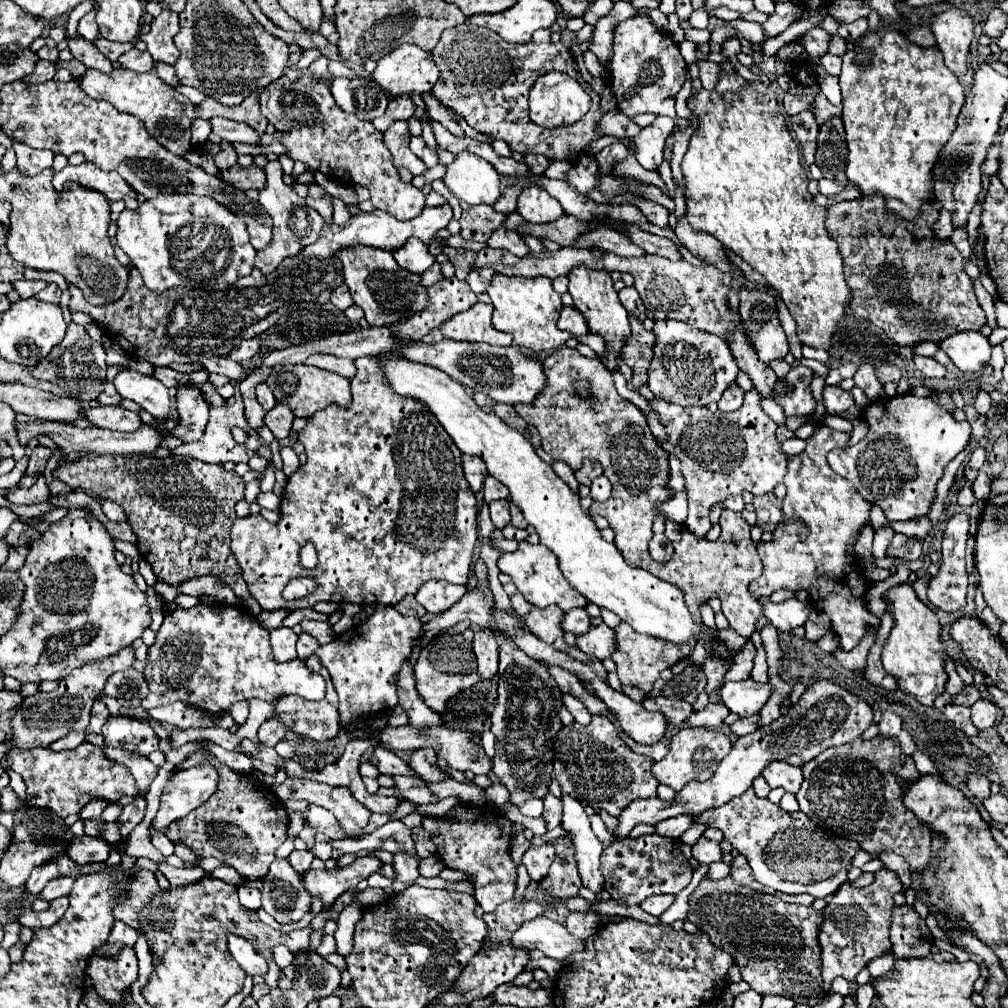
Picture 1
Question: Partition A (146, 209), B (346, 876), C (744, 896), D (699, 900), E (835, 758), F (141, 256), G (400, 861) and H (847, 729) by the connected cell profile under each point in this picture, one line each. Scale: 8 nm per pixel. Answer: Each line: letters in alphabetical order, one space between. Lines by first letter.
A F
B
C D
E
G
H

